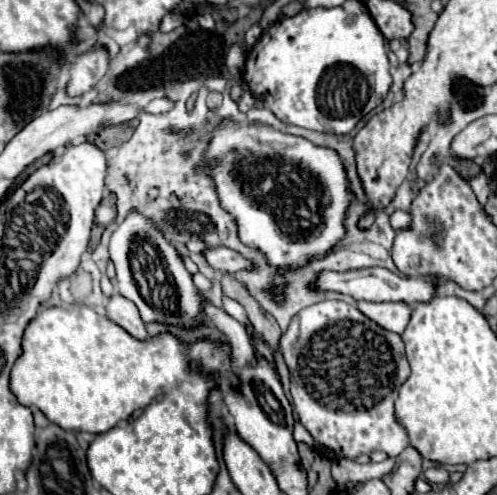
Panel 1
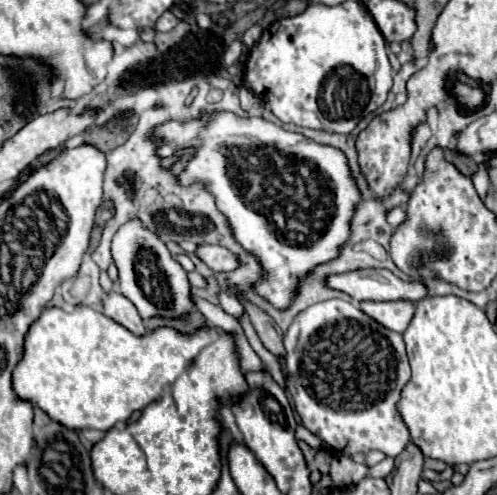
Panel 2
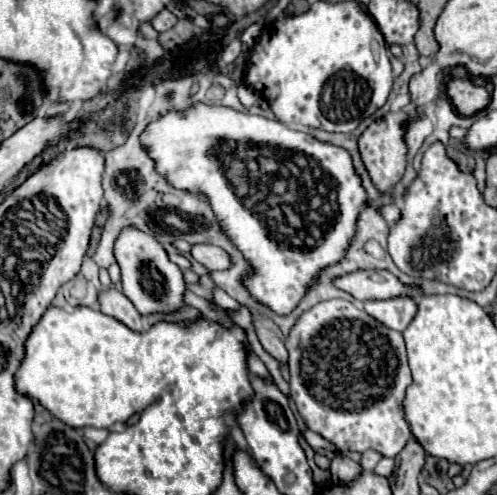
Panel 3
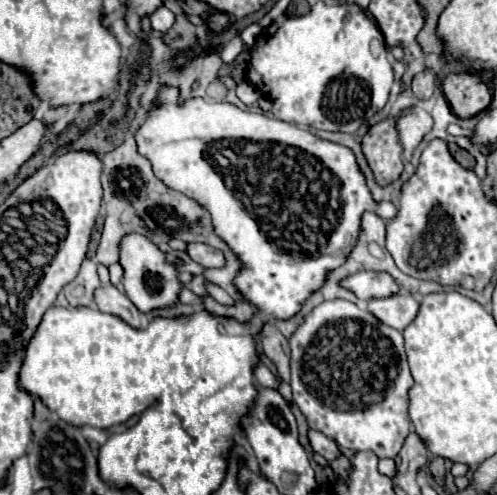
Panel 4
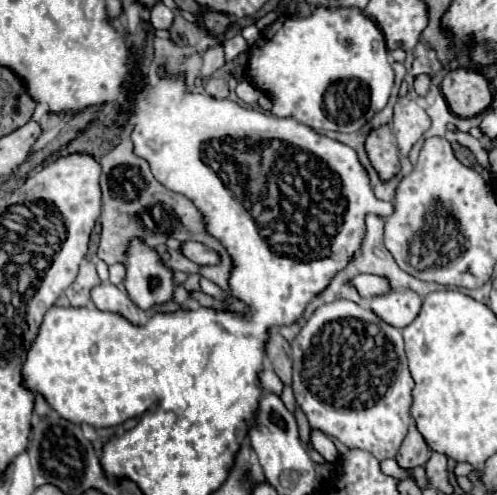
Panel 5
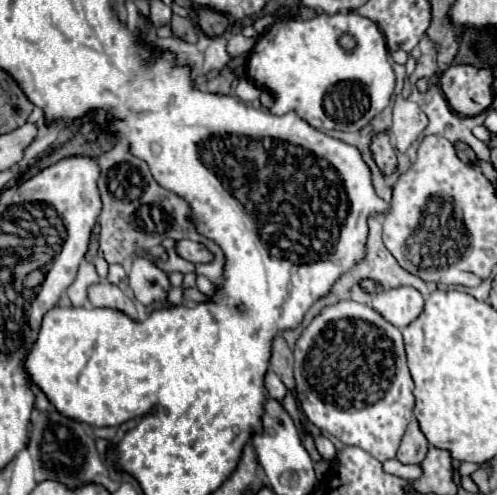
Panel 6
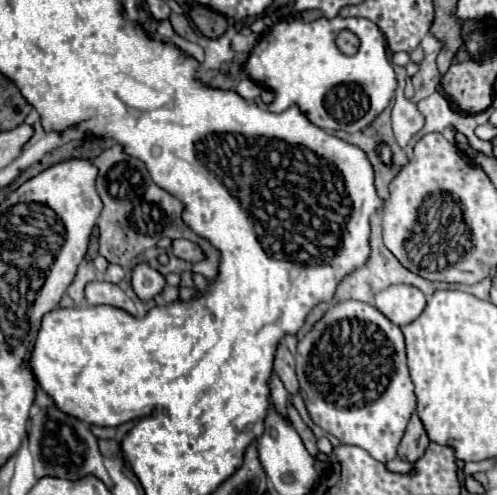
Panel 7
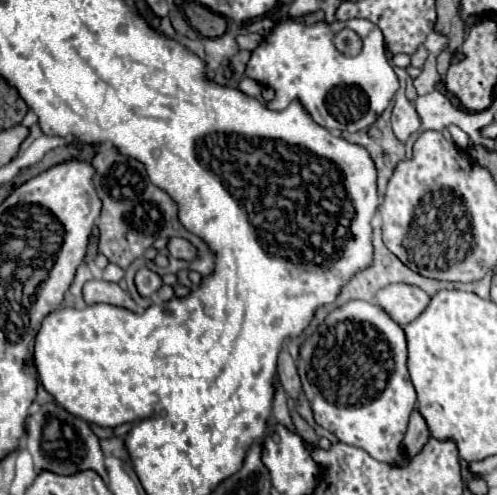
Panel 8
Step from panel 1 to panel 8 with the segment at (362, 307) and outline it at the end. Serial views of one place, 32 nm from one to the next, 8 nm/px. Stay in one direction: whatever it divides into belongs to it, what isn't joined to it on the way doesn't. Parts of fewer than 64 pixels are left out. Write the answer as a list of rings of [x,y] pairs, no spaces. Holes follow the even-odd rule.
[[[390,284],[376,296],[376,304],[384,308],[384,312],[388,312],[388,316],[392,316],[392,320],[396,320],[396,324],[400,326],[406,326],[408,322],[418,318],[428,302],[428,294],[410,284]]]

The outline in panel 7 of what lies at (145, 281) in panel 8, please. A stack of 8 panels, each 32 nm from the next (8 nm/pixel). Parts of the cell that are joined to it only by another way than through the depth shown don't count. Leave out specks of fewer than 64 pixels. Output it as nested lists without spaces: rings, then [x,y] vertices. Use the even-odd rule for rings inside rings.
[[[140,262],[132,268],[132,290],[138,296],[138,300],[148,302],[162,294],[166,288],[166,278],[154,270],[148,262]]]

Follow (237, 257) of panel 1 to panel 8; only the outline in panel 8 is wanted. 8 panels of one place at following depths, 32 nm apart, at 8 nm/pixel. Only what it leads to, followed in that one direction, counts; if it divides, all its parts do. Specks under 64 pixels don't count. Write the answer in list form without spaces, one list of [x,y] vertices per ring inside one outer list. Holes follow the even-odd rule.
[[[170,238],[170,244],[168,244],[168,250],[174,258],[180,258],[180,260],[196,260],[198,258],[198,250],[184,238]]]

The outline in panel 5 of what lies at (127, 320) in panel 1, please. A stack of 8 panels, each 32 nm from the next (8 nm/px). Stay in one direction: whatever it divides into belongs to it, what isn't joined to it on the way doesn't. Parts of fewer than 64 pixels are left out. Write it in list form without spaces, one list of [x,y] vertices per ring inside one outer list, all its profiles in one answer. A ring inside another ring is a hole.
[[[100,284],[92,290],[92,302],[96,304],[98,310],[104,312],[114,312],[124,316],[130,324],[140,324],[140,314],[138,306],[128,298],[126,292],[116,288],[114,284]]]

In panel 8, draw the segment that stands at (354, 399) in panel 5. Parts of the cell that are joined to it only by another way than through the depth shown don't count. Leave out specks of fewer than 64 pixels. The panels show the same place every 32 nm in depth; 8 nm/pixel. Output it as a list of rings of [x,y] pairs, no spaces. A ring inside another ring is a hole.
[[[350,300],[348,304],[332,310],[316,332],[302,342],[296,364],[302,394],[312,406],[316,424],[332,432],[340,442],[358,446],[380,462],[394,462],[400,456],[400,442],[406,434],[412,408],[416,408],[416,392],[406,368],[404,330],[380,306]]]

